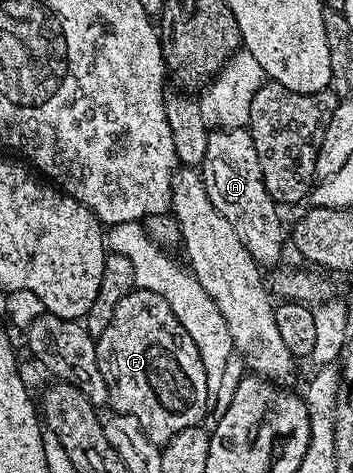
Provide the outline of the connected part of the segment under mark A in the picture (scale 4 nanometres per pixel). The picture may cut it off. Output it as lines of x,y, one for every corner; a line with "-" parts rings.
216,128
206,141
205,161
199,168
201,180
209,200
234,228
239,240
246,246
256,263
276,266
281,257
281,245
285,243
285,227
279,219
278,204
269,197
261,177
261,165
251,133
246,128

